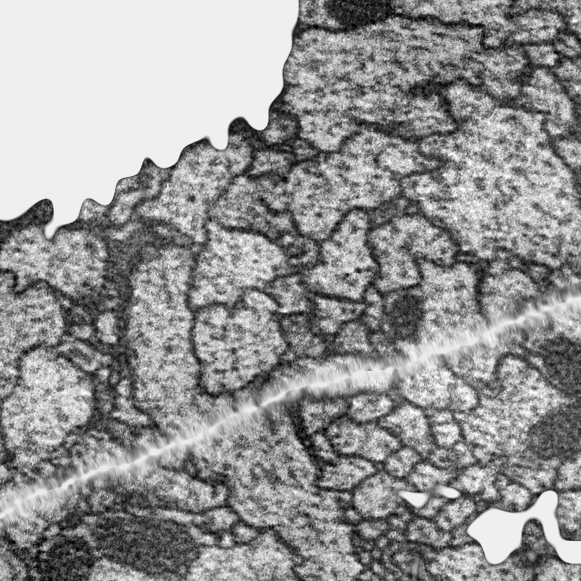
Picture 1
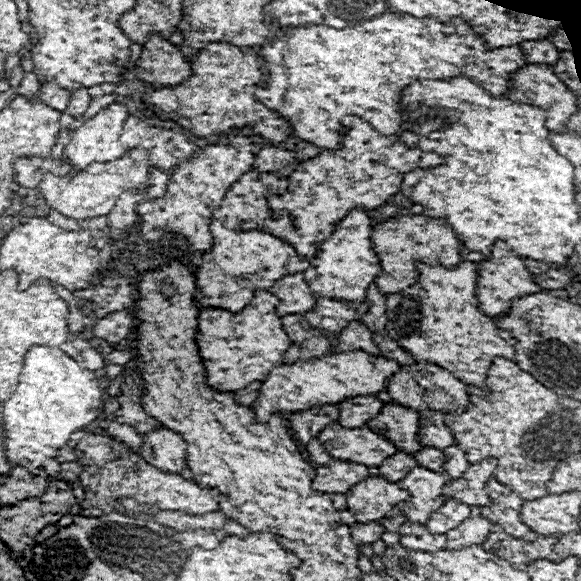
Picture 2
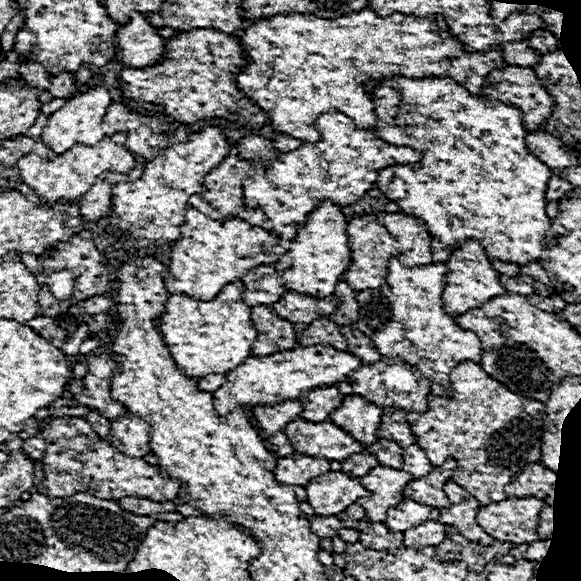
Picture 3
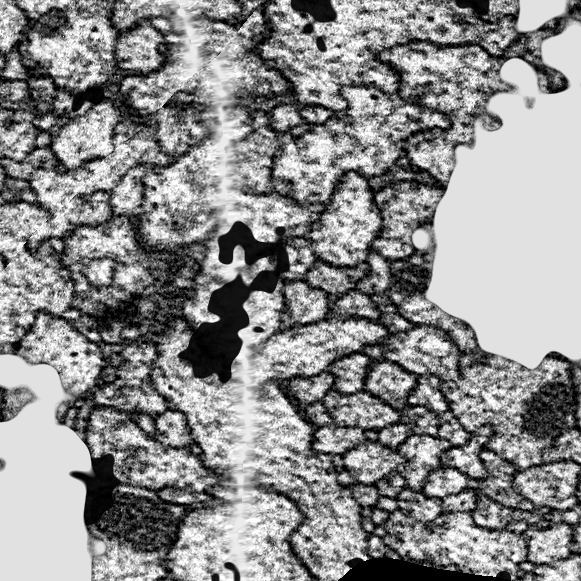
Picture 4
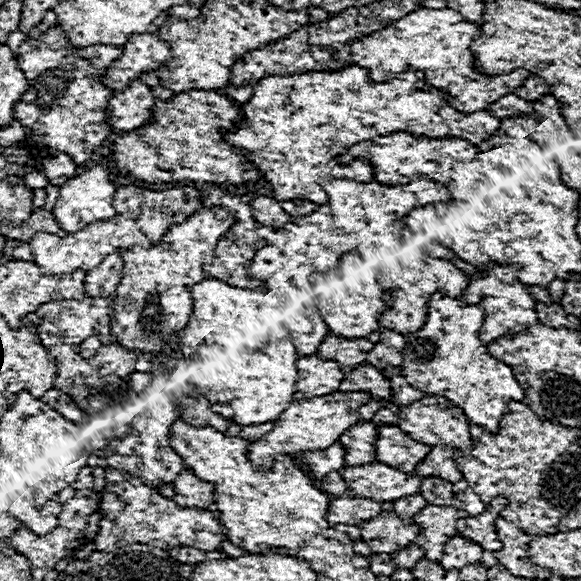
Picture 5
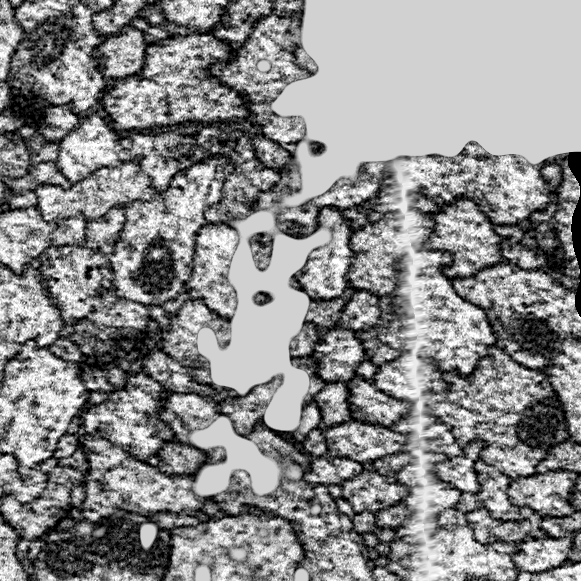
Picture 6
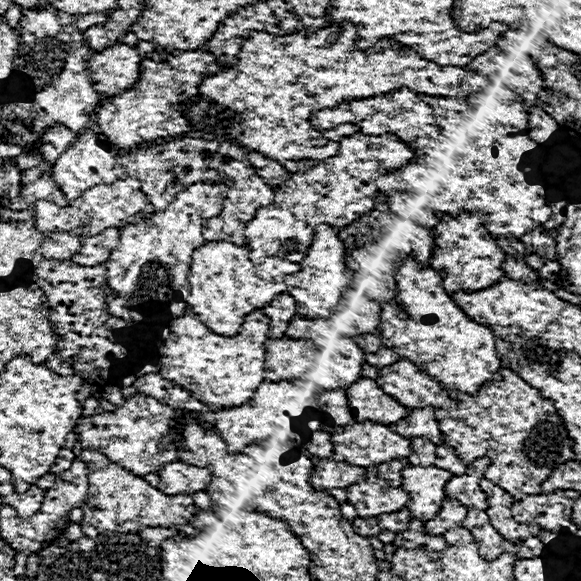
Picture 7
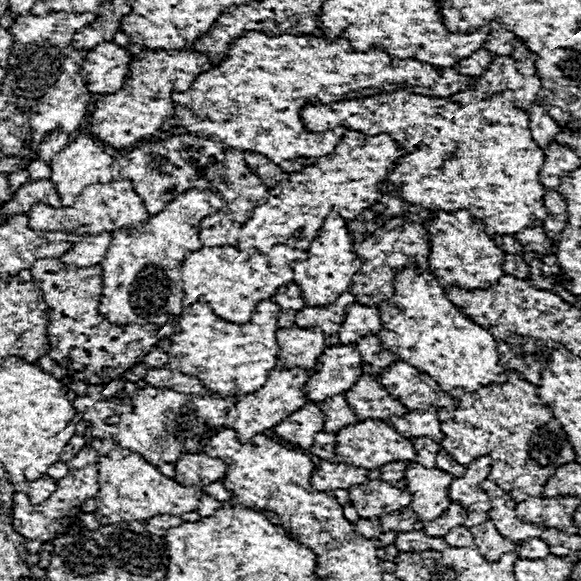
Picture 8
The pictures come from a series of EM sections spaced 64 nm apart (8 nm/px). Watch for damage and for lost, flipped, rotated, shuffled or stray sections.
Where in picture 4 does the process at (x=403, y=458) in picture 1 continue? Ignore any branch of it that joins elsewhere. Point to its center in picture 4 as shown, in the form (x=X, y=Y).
(x=392, y=436)

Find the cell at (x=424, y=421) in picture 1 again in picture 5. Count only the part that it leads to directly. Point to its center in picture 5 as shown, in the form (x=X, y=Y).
(x=402, y=452)

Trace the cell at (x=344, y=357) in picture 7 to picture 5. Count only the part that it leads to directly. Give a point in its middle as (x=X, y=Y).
(x=365, y=379)

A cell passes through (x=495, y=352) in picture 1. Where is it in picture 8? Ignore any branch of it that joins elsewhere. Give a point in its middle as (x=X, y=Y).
(x=419, y=325)

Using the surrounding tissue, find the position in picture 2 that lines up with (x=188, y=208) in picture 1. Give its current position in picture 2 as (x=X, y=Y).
(x=193, y=206)

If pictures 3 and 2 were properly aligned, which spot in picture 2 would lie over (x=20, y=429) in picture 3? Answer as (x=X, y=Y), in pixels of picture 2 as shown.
(x=56, y=454)

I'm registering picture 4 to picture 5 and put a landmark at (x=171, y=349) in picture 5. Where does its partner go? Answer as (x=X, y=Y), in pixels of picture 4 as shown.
(x=189, y=271)

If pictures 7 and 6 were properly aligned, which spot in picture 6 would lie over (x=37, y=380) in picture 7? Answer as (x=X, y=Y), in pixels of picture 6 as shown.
(x=40, y=365)

